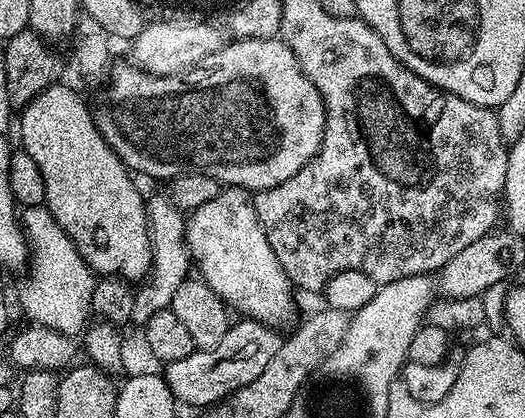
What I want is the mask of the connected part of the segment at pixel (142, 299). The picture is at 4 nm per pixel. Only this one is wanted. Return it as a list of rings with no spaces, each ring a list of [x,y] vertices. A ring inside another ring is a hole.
[[[165,192],[152,196],[146,203],[146,218],[149,223],[149,243],[151,251],[150,271],[135,290],[133,299],[133,324],[145,325],[156,311],[169,308],[172,295],[180,283],[186,281],[192,269],[190,250],[186,241],[187,218],[181,209],[170,202]]]

